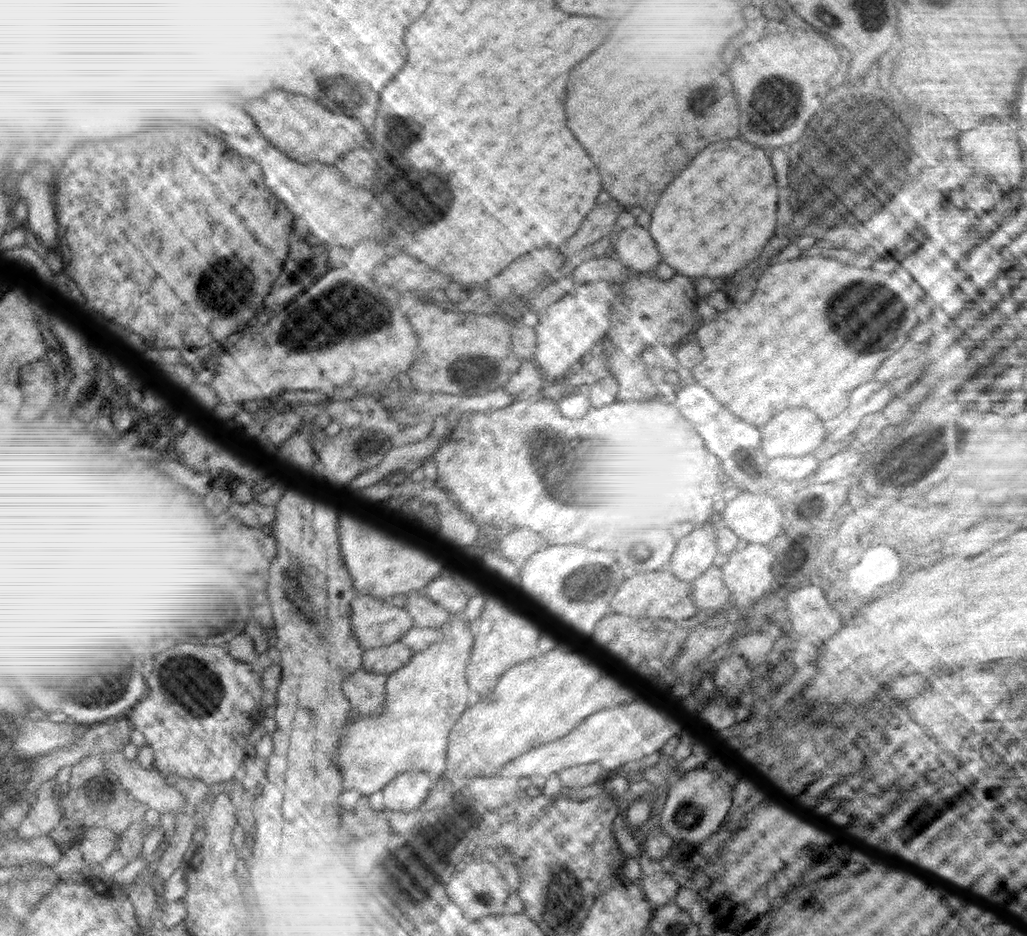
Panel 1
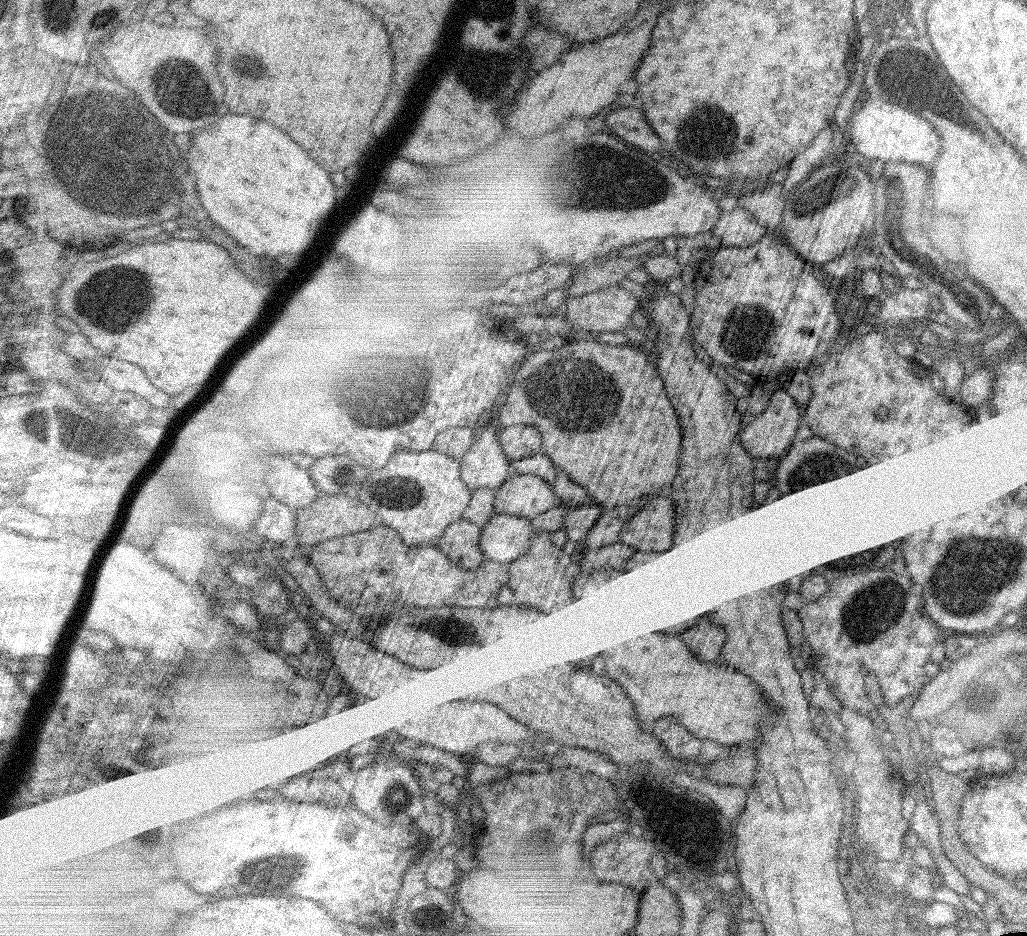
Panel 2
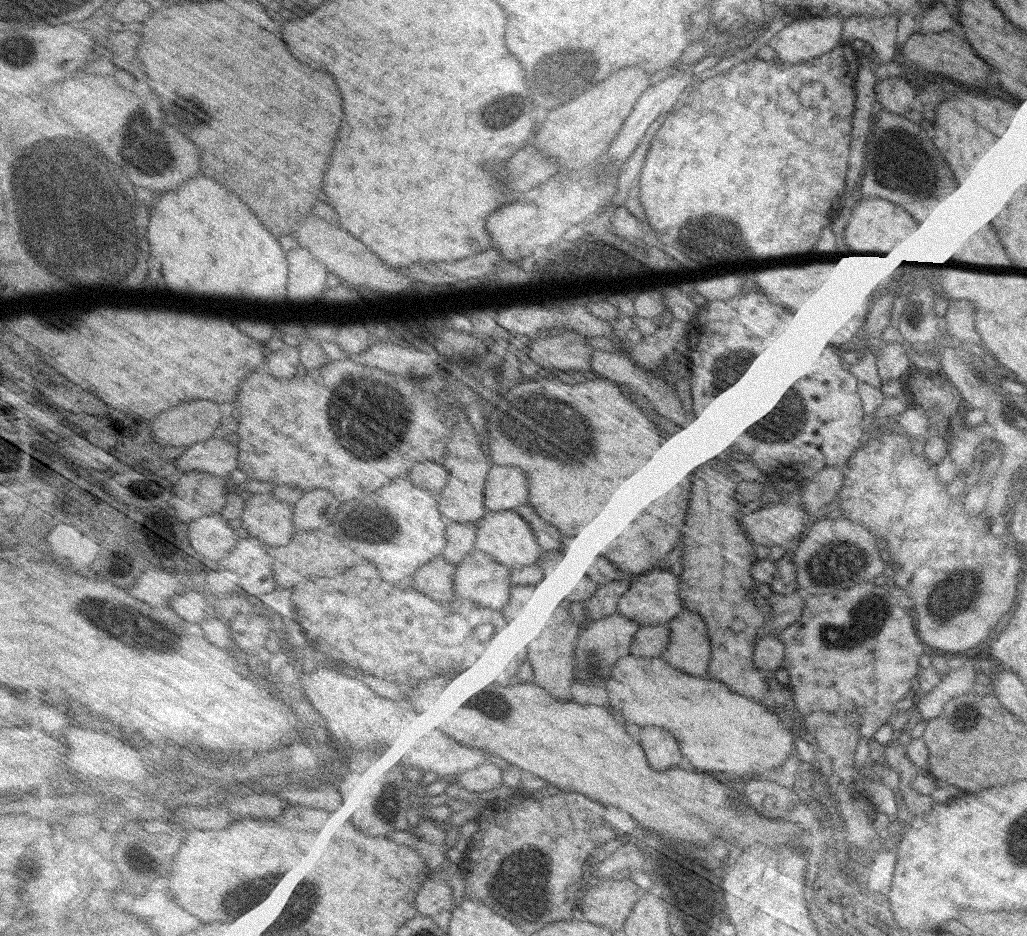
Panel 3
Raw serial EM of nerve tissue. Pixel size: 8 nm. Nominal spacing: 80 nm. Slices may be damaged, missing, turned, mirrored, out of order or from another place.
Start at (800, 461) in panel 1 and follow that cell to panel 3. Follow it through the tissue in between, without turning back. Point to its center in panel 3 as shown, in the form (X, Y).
(216, 457)

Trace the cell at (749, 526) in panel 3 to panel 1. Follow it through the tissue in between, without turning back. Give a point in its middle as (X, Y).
(245, 550)

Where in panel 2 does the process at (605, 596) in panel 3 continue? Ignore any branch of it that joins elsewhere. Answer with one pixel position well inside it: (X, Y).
(605, 531)

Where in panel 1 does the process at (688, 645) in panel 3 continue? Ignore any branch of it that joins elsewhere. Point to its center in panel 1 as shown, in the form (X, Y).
(367, 693)

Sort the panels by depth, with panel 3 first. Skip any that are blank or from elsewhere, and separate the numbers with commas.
3, 2, 1

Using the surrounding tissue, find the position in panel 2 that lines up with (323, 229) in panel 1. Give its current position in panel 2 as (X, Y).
(607, 93)

